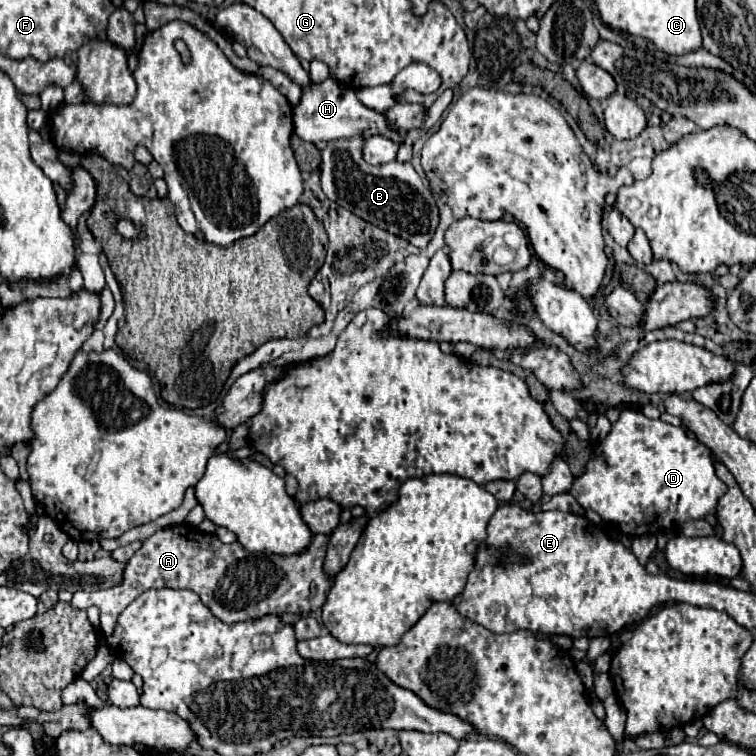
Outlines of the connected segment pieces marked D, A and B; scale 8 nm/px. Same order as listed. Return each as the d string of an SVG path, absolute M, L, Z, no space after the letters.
M622 409L620 419L612 423L612 431L594 449L586 473L578 477L572 487L572 495L584 509L596 511L604 521L616 523L630 537L674 529L678 523L702 519L704 515L714 513L716 503L724 493L726 485L716 477L712 451L706 445L688 437L682 427L672 427L660 419L652 421L634 409Z
M186 523L182 525L172 525L168 529L162 529L148 537L144 545L136 551L136 555L126 563L124 569L124 581L122 585L116 585L112 589L102 589L94 593L82 593L76 591L70 605L76 609L86 609L90 605L96 605L100 609L100 627L104 635L112 635L114 625L118 615L144 591L148 589L160 589L160 587L170 587L170 589L192 589L194 593L200 595L202 603L220 619L226 623L236 623L236 621L252 621L260 619L264 615L284 615L284 613L294 613L294 615L310 615L316 609L320 609L326 601L326 593L332 587L330 575L324 571L324 557L328 549L328 535L314 535L312 543L294 555L272 555L272 553L248 553L240 543L230 543L224 545L218 541L216 535L208 535L198 531L196 527L190 527Z
M364 133L358 137L334 139L326 143L320 165L320 185L324 195L344 209L350 209L370 225L378 225L380 229L410 241L418 249L426 249L438 225L438 207L432 191L422 185L420 175L410 163L390 161L376 167L368 165L362 157L364 143Z

